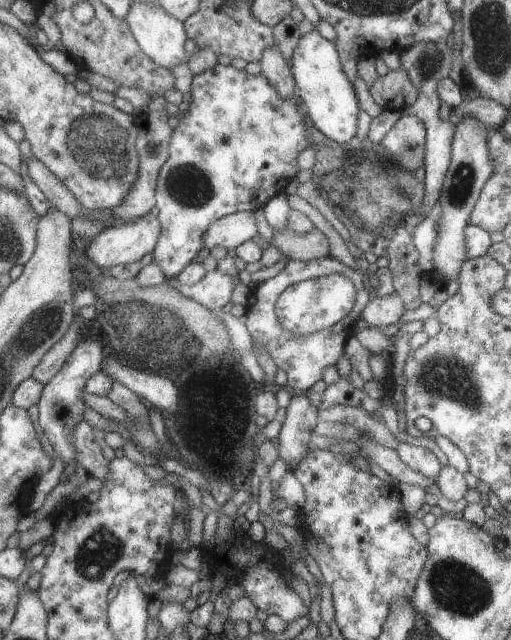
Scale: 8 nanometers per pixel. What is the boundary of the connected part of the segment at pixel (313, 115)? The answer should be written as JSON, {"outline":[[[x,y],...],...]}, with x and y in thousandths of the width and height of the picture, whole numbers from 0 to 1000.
{"outline":[[[614,45],[589,55],[571,81],[568,109],[575,123],[579,150],[597,166],[607,189],[638,216],[661,223],[681,222],[697,209],[701,156],[689,131],[673,119],[656,66],[638,63]]]}

